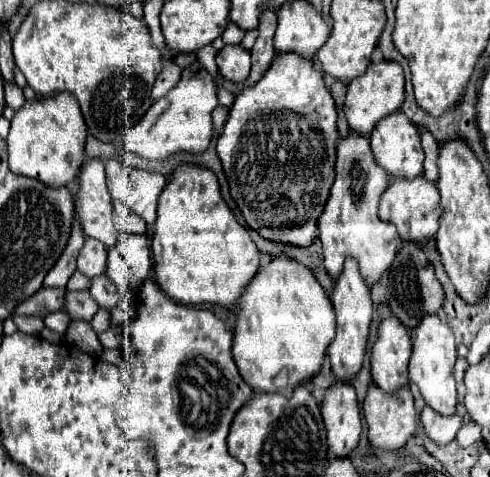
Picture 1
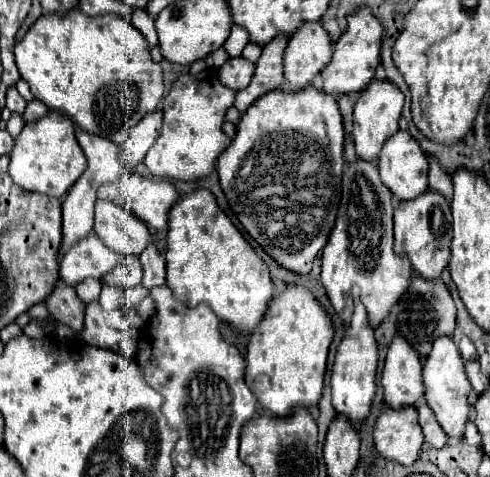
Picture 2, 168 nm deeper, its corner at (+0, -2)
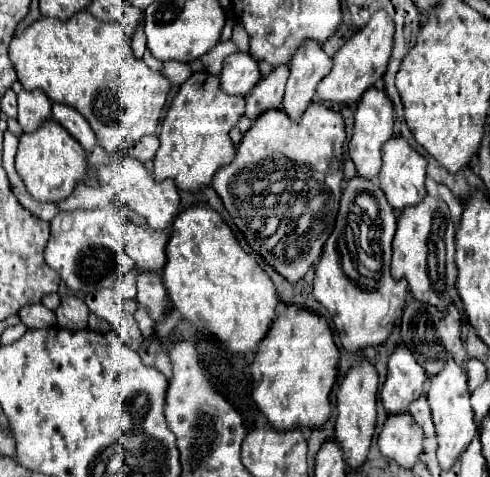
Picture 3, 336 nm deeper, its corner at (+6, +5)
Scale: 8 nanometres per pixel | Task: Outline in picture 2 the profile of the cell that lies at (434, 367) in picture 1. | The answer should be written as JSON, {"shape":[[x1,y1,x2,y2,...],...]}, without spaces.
{"shape":[[443,335,443,337,435,339,433,349,427,355,425,365,423,365,423,383,425,383,427,405,433,409,433,413,437,417,439,425,443,427,443,431,449,437,461,437,465,433,465,425,469,421,471,405,469,405,467,397,469,397,469,393,473,389,471,389,471,383,469,383,469,379,465,375,463,357,459,353,459,347,455,345,455,341,451,337]]}

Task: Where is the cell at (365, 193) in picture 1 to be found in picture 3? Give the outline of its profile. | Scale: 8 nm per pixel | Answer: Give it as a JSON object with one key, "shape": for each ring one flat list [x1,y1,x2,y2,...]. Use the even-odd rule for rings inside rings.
{"shape":[[355,176,353,180,349,180,349,184,347,184,347,188,343,192,343,198,341,198,341,208,339,208,339,214,337,214,335,228,333,228,329,240,325,242,323,256,321,256,321,260,319,260,317,268,315,268,313,296,323,308,329,310,331,320,333,320,337,332,339,332,341,344,351,354,355,354,355,352,359,352,359,350,363,350,367,346,385,344,385,340,389,338,395,322,401,320,401,312,405,308,405,298,407,298,407,282,405,280,393,280,393,276,389,272,389,266,391,266,391,240,395,236,395,228,397,228,395,210,385,200,385,194,377,186,377,182,369,182,369,180,361,178,361,176],[361,194,371,194,373,196,373,202,377,204,377,214,375,214,377,222,375,222,375,216,369,216,365,212,365,208,361,206,361,202,357,202,357,198]]}

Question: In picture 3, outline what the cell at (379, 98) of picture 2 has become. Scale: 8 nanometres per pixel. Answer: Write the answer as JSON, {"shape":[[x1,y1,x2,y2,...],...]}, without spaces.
{"shape":[[369,88,355,108,355,128,353,128,353,138,349,142,349,154,357,166,357,174,363,176,365,180,373,180,381,172,381,164,383,164,381,146,393,136,393,124,395,124,393,114,395,112,391,100,387,98,385,92,377,88]]}

